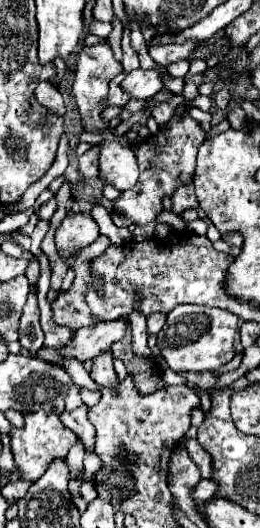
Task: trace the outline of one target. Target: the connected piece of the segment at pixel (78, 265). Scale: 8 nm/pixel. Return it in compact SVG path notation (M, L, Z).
M100 235L92 245L80 249L74 257L72 257L72 269L76 271L74 283L70 287L70 291L60 293L58 299L52 303L52 311L54 311L54 321L58 325L70 327L72 331L78 331L82 327L90 327L96 325L98 321L94 321L90 307L86 305L86 289L90 289L90 285L96 285L94 275L90 273L90 261L98 255L102 255L106 249L110 247L110 239Z

